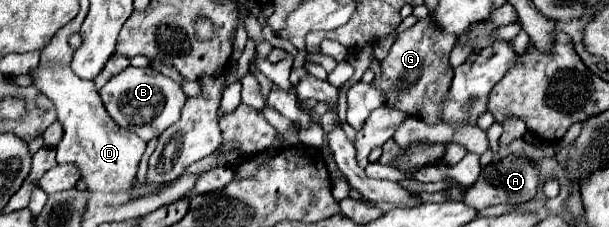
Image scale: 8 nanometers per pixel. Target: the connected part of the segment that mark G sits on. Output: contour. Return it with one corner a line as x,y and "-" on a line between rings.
430,18
418,20
412,28
402,32
390,48
388,56
382,60
380,76
372,80
372,86
384,92
384,104
394,106
410,116
416,116
426,124
438,124
442,98
452,82
452,66
448,62
448,56
454,44
456,38
438,32

